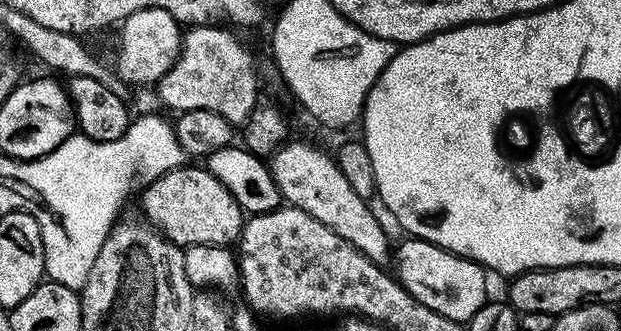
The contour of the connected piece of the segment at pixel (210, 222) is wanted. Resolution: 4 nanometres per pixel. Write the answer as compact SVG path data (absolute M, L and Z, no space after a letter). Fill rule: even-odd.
M204 166L191 168L171 168L166 174L151 181L141 198L147 223L159 228L166 239L174 242L182 249L194 246L214 246L228 248L240 239L246 213L238 206L234 194L226 188Z

